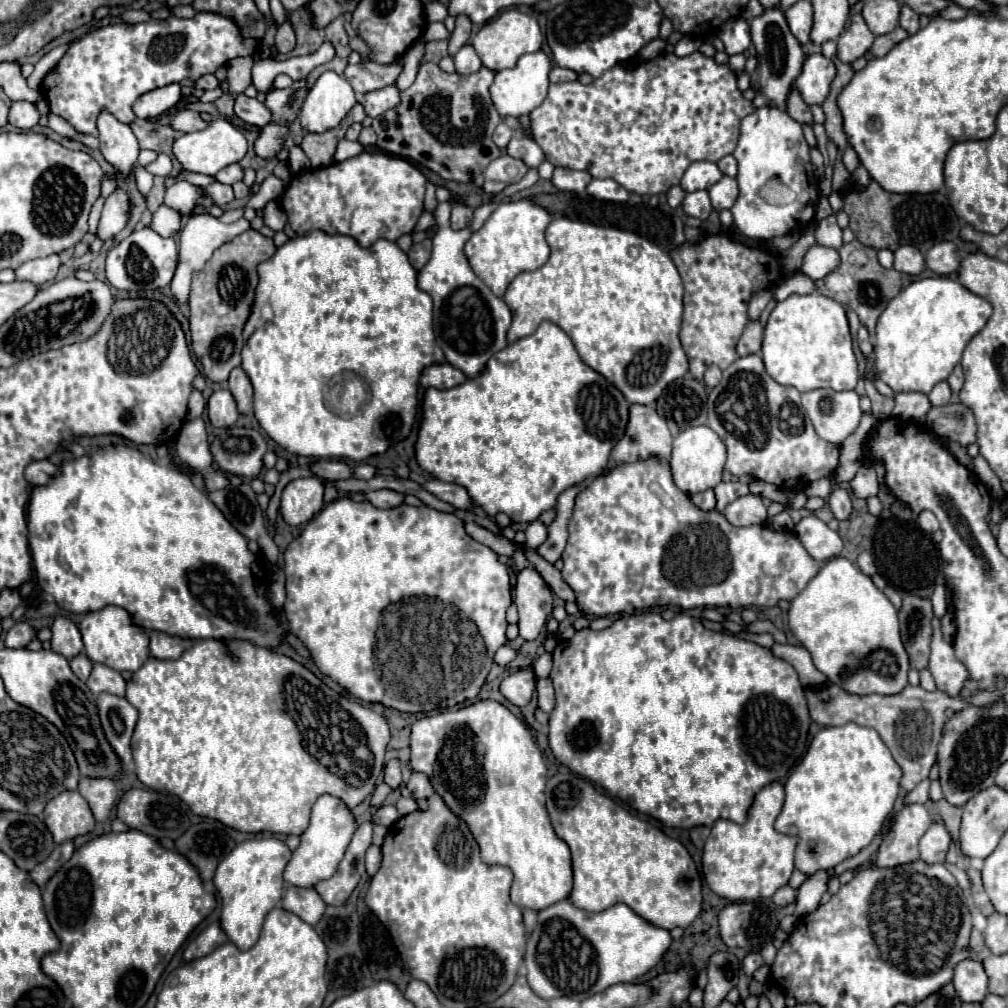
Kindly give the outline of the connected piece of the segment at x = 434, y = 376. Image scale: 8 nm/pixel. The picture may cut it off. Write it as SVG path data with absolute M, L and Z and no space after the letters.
M444 363L444 365L432 365L428 369L424 369L422 377L420 377L420 385L424 389L452 389L456 385L462 385L466 381L466 375L452 367L450 363Z

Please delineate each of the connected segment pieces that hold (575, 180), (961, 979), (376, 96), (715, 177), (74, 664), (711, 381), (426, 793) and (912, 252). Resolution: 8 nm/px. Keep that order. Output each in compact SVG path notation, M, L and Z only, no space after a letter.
M556 167L554 177L552 177L552 183L560 191L572 191L572 193L582 193L588 181L592 181L590 173L576 171L576 169L564 169L564 167Z
M964 959L954 969L952 979L958 997L964 1003L982 1003L988 995L988 975L984 973L984 967L980 961Z
M394 85L378 89L378 91L370 91L370 93L366 93L362 97L362 103L366 107L366 115L378 117L380 113L384 113L384 111L394 109L396 105L400 105L400 91Z
M696 161L686 169L686 173L684 173L682 181L680 181L680 187L684 191L688 191L688 193L698 191L698 189L708 189L716 181L720 181L722 177L724 175L716 167L716 163L712 163L712 161Z
M80 653L80 655L76 655L76 657L70 659L72 671L74 671L76 677L80 677L82 681L88 679L88 675L90 675L90 671L92 671L92 665L94 665L94 663L92 663L84 653Z
M710 365L710 367L706 369L706 373L704 373L704 383L706 383L708 387L716 387L716 385L720 383L720 377L722 377L722 371L720 371L716 365Z
M412 771L412 777L408 781L408 791L412 793L414 799L426 799L434 793L428 777L424 777L424 773L416 773L416 771Z
M902 245L900 249L894 251L894 269L900 273L908 273L908 275L918 275L924 271L924 257L922 253L912 247L912 245Z

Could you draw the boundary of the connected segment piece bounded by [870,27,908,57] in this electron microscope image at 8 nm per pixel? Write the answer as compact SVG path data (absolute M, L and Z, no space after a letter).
M902 27L894 29L892 33L880 35L880 37L874 39L874 45L870 47L870 53L872 53L874 57L884 57L884 55L894 47L894 45L898 45L900 41L904 41L906 37L908 37L908 33L906 33Z

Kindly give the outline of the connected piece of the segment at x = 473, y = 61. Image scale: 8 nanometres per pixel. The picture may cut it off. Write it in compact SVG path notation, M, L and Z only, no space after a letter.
M464 45L456 55L454 55L454 65L456 65L456 71L460 75L470 75L470 73L476 73L480 67L482 67L482 61L480 57L476 55L474 47L472 45Z

